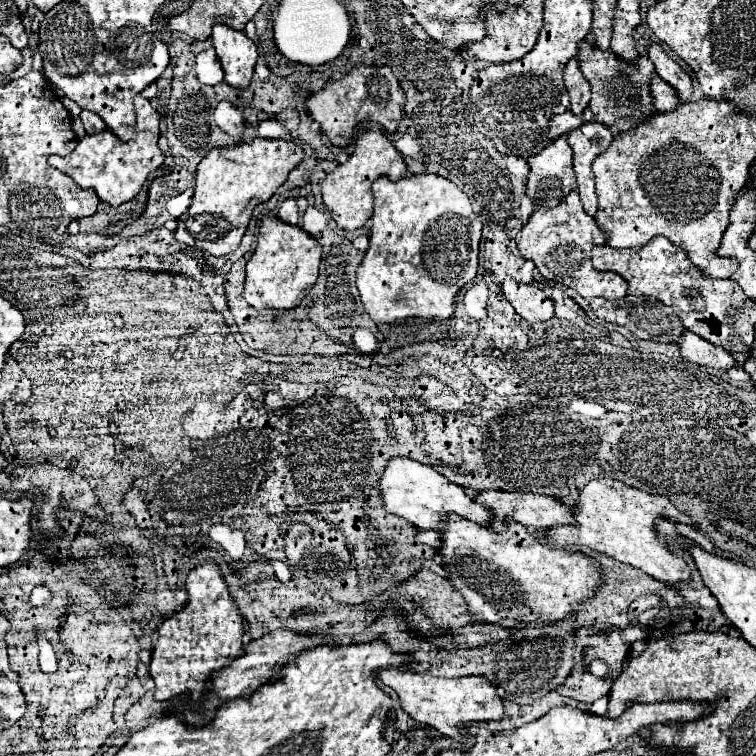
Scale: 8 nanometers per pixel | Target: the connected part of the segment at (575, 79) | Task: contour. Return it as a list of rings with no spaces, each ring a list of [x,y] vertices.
[[[571,58],[569,64],[565,66],[565,72],[563,72],[563,80],[565,80],[565,88],[571,96],[571,110],[573,114],[581,114],[587,104],[589,104],[589,98],[591,98],[591,86],[589,82],[583,78],[581,70],[579,70],[579,60],[577,58]]]

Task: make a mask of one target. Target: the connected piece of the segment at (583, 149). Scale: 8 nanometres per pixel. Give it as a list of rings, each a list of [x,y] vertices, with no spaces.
[[[587,122],[575,128],[573,132],[567,132],[567,142],[573,150],[573,172],[579,186],[577,192],[589,216],[595,216],[597,212],[597,194],[595,194],[591,162],[595,156],[608,148],[611,140],[613,140],[612,132],[599,122]]]

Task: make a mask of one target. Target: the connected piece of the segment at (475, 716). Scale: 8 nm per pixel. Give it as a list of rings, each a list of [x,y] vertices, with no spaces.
[[[385,668],[377,672],[377,678],[393,688],[401,700],[401,708],[415,720],[433,726],[441,734],[465,742],[461,734],[465,722],[473,720],[501,720],[503,718],[503,700],[497,696],[495,688],[483,676],[463,676],[463,678],[437,678],[429,674],[417,674],[411,670],[393,670]]]

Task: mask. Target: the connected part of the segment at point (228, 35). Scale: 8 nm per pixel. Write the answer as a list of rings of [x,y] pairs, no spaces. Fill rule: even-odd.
[[[223,24],[213,26],[213,48],[225,70],[225,82],[233,88],[247,88],[257,64],[257,46],[245,32]]]

